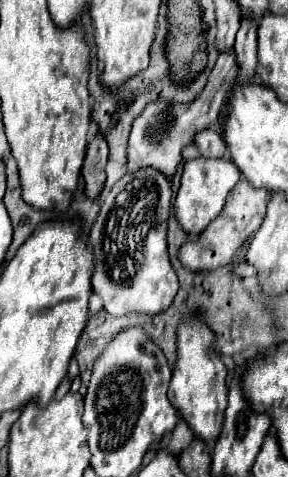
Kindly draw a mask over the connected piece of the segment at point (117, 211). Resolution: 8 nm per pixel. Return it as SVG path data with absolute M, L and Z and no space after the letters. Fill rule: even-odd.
M143 168L137 172L127 172L107 194L97 214L97 220L89 232L89 244L93 248L95 272L93 272L93 288L103 298L103 306L111 316L123 316L131 312L157 314L171 306L179 280L169 262L167 254L167 216L171 206L171 178L155 168Z

